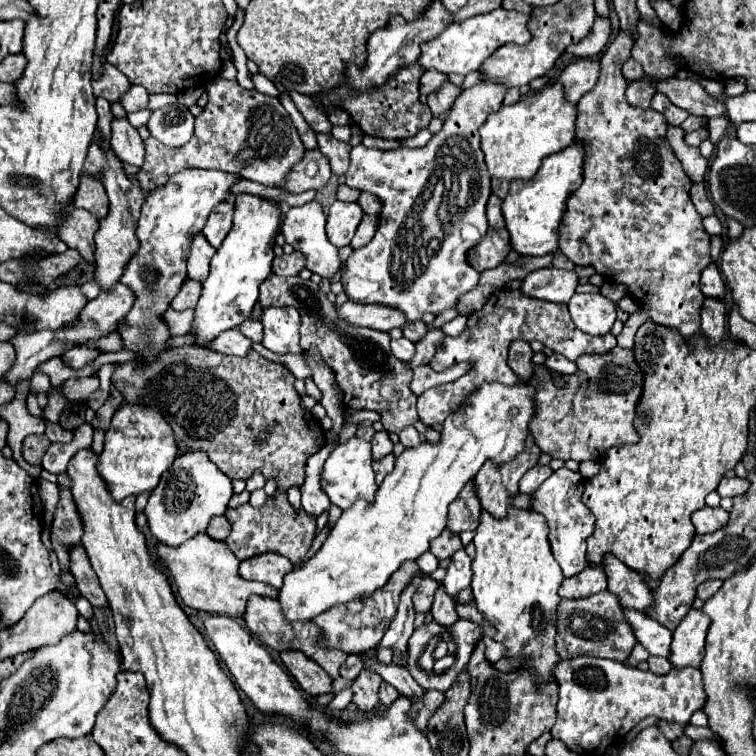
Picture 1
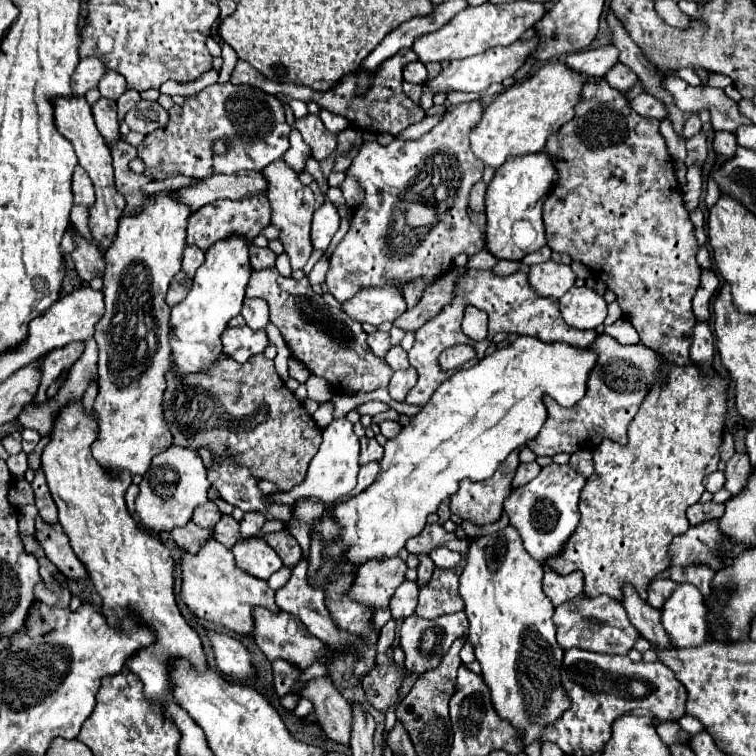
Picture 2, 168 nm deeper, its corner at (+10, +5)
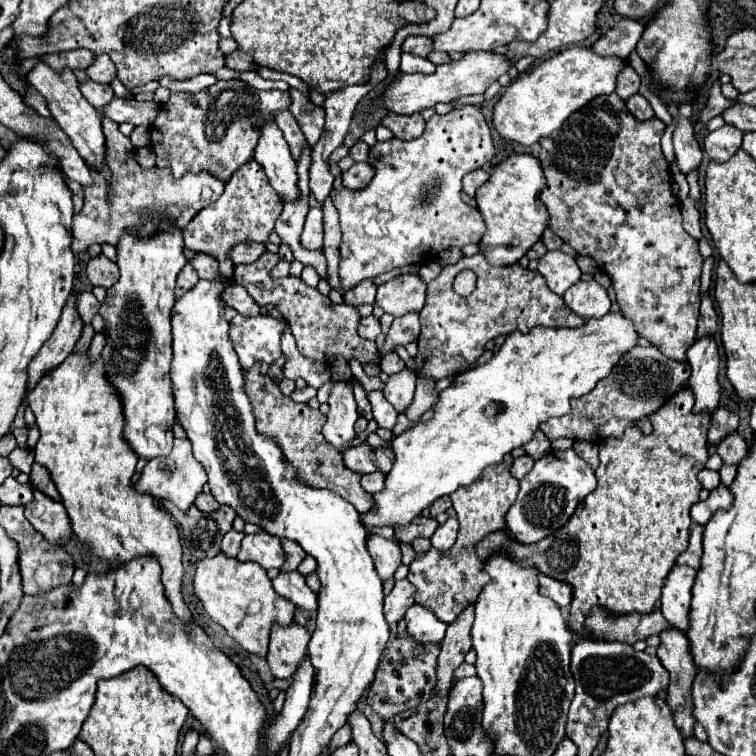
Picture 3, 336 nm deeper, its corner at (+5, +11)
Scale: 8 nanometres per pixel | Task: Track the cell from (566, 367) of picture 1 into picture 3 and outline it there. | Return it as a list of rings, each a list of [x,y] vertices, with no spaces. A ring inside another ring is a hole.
[[[608,313],[600,319],[588,319],[586,325],[578,329],[534,327],[530,333],[512,331],[490,361],[456,375],[452,385],[440,391],[438,401],[432,407],[432,419],[420,419],[414,423],[414,427],[392,439],[394,465],[386,475],[384,489],[372,495],[372,509],[360,515],[360,521],[368,533],[384,525],[406,527],[436,499],[480,479],[488,467],[502,463],[506,453],[530,441],[540,423],[548,421],[550,417],[566,415],[570,411],[570,399],[590,393],[596,383],[610,373],[618,359],[636,345],[636,339],[638,333],[634,325],[622,313]]]

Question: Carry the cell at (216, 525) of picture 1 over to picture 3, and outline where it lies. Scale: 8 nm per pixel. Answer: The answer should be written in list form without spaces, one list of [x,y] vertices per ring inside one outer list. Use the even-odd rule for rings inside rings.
[[[200,493],[194,503],[202,513],[214,513],[220,509],[220,503],[210,495],[210,493]]]

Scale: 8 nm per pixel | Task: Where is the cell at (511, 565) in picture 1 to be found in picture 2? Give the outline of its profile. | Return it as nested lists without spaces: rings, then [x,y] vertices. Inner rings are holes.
[[[507,525],[499,533],[479,537],[471,543],[471,549],[467,553],[467,565],[461,573],[461,585],[459,585],[459,593],[465,601],[465,613],[469,619],[467,641],[473,645],[475,657],[481,663],[481,677],[491,689],[493,707],[501,719],[509,721],[517,729],[525,747],[535,741],[541,741],[543,729],[547,725],[553,725],[559,719],[559,715],[563,715],[563,711],[569,709],[569,697],[565,695],[559,673],[563,649],[555,641],[555,623],[553,623],[555,607],[543,595],[541,579],[543,579],[543,565],[537,563],[523,549],[517,529]]]

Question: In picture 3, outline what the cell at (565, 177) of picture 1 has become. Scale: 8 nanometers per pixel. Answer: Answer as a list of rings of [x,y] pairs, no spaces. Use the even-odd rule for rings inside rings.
[[[520,153],[498,163],[482,189],[476,193],[478,209],[486,223],[486,233],[480,241],[482,253],[492,265],[512,265],[528,253],[548,227],[548,211],[542,213],[540,193],[546,187],[546,177],[540,159],[532,153]]]

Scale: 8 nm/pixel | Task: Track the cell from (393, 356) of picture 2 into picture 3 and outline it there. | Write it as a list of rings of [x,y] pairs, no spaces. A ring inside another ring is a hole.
[[[392,351],[392,353],[386,353],[384,357],[382,357],[382,365],[380,365],[380,369],[384,371],[384,373],[388,373],[388,375],[394,375],[394,373],[398,373],[402,367],[406,367],[406,363]]]

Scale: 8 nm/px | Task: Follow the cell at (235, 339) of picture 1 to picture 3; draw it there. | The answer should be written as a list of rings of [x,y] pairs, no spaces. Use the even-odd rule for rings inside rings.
[[[236,315],[230,321],[230,339],[240,357],[242,369],[250,369],[254,363],[276,361],[280,351],[280,335],[284,331],[284,323],[270,317],[244,317]]]

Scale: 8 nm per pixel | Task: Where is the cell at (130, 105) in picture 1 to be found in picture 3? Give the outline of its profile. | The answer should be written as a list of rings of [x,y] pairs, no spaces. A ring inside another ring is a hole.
[[[98,55],[94,59],[94,65],[90,65],[90,69],[86,69],[86,73],[92,81],[102,83],[102,85],[110,85],[116,79],[116,65],[110,61],[110,57]]]

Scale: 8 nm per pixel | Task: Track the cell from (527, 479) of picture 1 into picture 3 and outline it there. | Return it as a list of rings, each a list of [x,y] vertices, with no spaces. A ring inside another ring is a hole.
[[[524,455],[524,457],[518,457],[518,459],[514,459],[514,465],[512,465],[512,475],[516,477],[516,479],[524,479],[528,473],[530,473],[530,469],[534,467],[534,459],[530,457],[530,455]]]

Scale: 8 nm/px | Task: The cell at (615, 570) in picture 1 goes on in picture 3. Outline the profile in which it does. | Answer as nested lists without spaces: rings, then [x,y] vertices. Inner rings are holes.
[[[672,627],[672,629],[664,629],[660,633],[660,647],[658,647],[658,659],[662,661],[662,665],[668,669],[670,673],[670,689],[668,689],[668,697],[666,703],[668,707],[672,707],[672,717],[676,721],[676,727],[680,729],[680,733],[684,737],[692,735],[692,725],[694,725],[694,715],[692,715],[692,681],[696,677],[696,665],[692,659],[692,649],[690,649],[690,641],[686,637],[684,631]]]

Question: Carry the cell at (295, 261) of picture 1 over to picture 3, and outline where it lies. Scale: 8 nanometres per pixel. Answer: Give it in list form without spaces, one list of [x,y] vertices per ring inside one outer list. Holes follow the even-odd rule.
[[[242,243],[242,245],[236,245],[234,247],[234,253],[232,255],[232,261],[238,265],[238,263],[252,263],[252,261],[258,261],[258,257],[266,251],[266,245],[264,243]]]

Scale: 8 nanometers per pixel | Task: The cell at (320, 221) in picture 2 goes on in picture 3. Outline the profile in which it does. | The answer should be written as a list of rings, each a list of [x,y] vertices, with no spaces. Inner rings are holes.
[[[312,207],[306,215],[306,223],[304,223],[304,231],[302,231],[302,245],[306,245],[306,249],[318,249],[320,251],[322,241],[324,241],[322,209]]]

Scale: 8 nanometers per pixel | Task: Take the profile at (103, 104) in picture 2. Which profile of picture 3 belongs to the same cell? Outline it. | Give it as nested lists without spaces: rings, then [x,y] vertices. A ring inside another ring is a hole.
[[[94,81],[80,83],[80,91],[88,99],[88,103],[98,111],[102,111],[114,99],[114,91],[110,85],[98,85]]]

